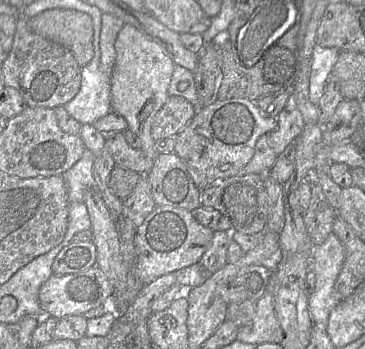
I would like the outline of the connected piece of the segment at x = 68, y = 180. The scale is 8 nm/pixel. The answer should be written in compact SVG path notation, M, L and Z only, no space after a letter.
M86 149L82 157L62 174L69 203L84 202L85 191L96 187L93 178L94 160L95 155Z

